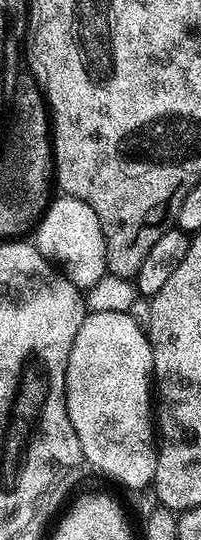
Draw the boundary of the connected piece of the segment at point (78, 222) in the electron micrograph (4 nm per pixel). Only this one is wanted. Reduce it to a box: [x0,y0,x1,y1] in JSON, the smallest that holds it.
[32,194,108,290]

